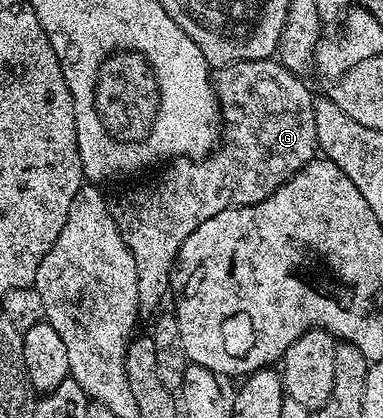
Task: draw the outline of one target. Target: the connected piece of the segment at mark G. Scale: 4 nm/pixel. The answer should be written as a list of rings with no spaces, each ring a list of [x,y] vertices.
[[[276,59],[234,61],[231,65],[221,66],[213,74],[212,80],[220,110],[220,144],[217,148],[201,159],[171,160],[159,177],[109,202],[112,219],[128,251],[132,253],[132,259],[136,261],[138,303],[143,310],[156,308],[162,296],[168,293],[180,247],[184,239],[200,227],[200,223],[212,219],[212,215],[220,215],[220,211],[225,209],[260,203],[272,195],[272,191],[279,189],[293,173],[315,160],[319,152],[314,115],[315,94],[310,94],[303,78],[289,73]]]

